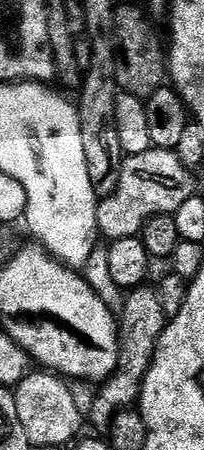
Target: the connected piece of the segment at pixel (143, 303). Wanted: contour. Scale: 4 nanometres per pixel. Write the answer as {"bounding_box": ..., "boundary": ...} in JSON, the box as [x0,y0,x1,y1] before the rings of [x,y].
{"bounding_box":[88,287,168,431],"boundary":[[[143,287],[132,289],[125,294],[120,309],[120,348],[118,351],[118,365],[113,375],[101,382],[98,398],[88,409],[88,421],[102,431],[109,430],[110,425],[120,415],[120,411],[133,409],[139,404],[142,395],[142,384],[148,375],[150,365],[154,362],[154,353],[158,350],[158,341],[166,330],[168,318],[166,308],[162,302],[162,294],[157,288]]]}

